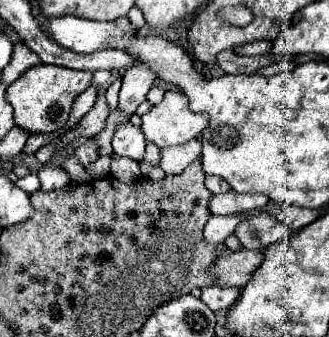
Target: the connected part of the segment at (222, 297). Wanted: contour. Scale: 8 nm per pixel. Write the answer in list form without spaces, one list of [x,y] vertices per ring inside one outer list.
[[[205,287],[201,301],[211,309],[211,311],[221,311],[229,309],[239,297],[239,289],[235,287]]]

